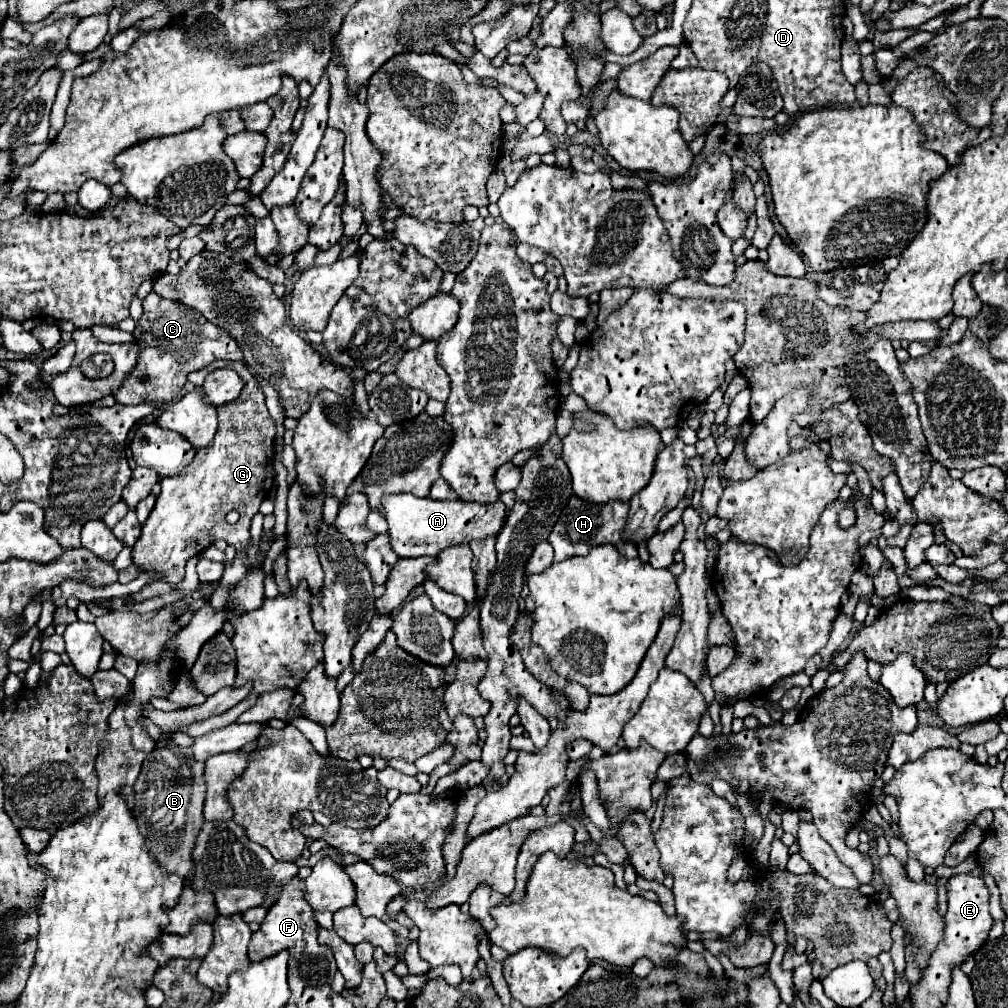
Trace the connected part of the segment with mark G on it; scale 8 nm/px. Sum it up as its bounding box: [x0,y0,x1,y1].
[134,359,276,584]

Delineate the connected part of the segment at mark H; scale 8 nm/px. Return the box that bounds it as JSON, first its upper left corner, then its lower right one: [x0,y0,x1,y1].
[548,498,638,562]

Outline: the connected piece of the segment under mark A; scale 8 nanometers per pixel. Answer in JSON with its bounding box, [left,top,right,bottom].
[382,494,506,558]

